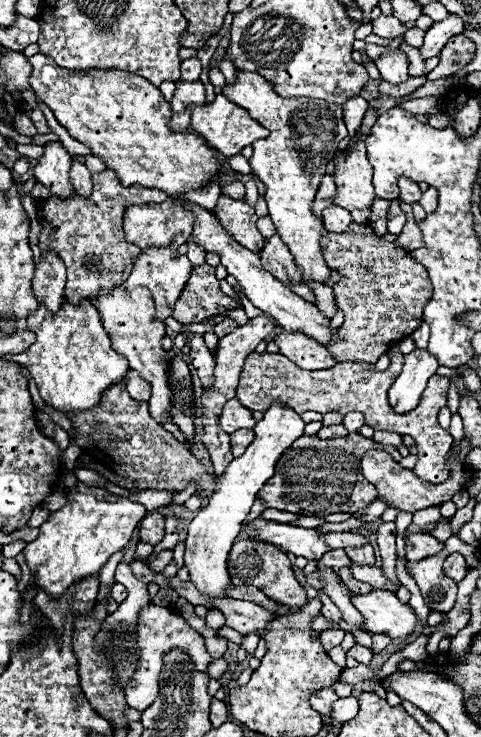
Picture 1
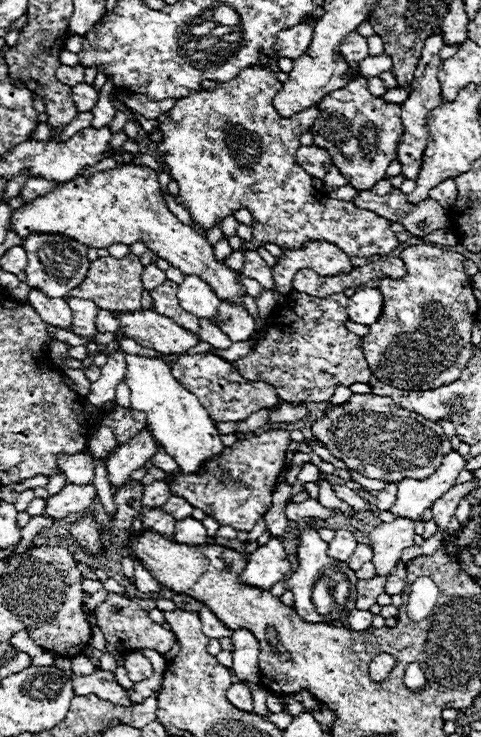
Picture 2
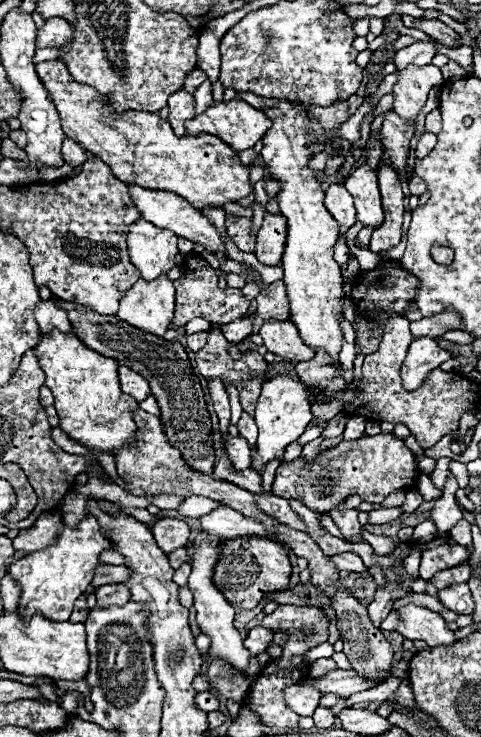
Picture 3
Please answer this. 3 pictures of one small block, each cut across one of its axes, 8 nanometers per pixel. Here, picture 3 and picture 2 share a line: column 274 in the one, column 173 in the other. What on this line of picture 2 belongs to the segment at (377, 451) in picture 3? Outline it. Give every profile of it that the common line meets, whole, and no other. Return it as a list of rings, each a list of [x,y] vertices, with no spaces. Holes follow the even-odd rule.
[[[288,430],[258,432],[254,436],[236,440],[230,448],[224,446],[218,456],[202,464],[198,474],[178,472],[166,482],[174,496],[184,498],[194,508],[200,508],[204,514],[216,518],[220,526],[232,526],[238,532],[250,532],[260,516],[270,508],[278,476],[284,468],[288,440]]]

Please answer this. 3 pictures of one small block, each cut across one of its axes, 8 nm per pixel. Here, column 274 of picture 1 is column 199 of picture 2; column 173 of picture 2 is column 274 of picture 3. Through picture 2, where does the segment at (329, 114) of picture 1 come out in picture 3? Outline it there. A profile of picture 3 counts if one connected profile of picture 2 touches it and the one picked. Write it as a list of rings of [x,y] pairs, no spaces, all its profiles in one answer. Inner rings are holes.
[[[286,102],[278,104],[278,108],[264,108],[264,114],[272,120],[272,128],[262,138],[262,160],[272,180],[282,182],[282,190],[278,192],[278,204],[280,214],[288,220],[288,238],[286,248],[282,254],[282,268],[284,268],[284,284],[288,288],[290,296],[290,322],[296,324],[300,338],[306,342],[306,346],[314,348],[314,342],[326,342],[316,344],[316,352],[322,348],[330,354],[334,360],[334,366],[340,368],[338,352],[342,348],[342,328],[340,318],[344,310],[344,292],[342,284],[344,278],[340,274],[340,266],[334,260],[334,244],[338,240],[340,228],[338,222],[330,216],[326,206],[322,204],[324,192],[320,190],[320,182],[316,180],[316,172],[308,170],[308,160],[314,156],[306,146],[312,142],[324,144],[328,142],[326,136],[322,136],[322,128],[306,116],[306,112],[300,106],[290,106]],[[312,128],[318,132],[318,140],[310,138],[306,132]]]

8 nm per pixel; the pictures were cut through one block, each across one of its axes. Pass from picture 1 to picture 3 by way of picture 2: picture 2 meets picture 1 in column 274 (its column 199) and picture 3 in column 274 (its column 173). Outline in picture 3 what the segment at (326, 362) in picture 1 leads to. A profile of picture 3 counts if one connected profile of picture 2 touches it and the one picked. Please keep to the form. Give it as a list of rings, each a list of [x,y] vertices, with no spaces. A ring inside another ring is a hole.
[[[266,320],[260,326],[258,332],[264,338],[264,346],[268,352],[278,354],[282,358],[288,358],[292,362],[304,362],[310,360],[316,352],[308,348],[302,338],[298,336],[298,330],[292,322],[278,322],[278,320]]]

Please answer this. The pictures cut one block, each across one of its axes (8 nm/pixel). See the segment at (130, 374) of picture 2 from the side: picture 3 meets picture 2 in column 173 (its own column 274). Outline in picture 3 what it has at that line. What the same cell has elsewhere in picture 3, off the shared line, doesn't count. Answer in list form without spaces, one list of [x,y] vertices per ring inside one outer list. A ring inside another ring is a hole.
[[[296,372],[276,374],[262,384],[262,394],[256,402],[256,412],[254,412],[254,420],[260,428],[258,450],[252,454],[252,468],[254,470],[262,472],[262,466],[266,462],[270,462],[274,458],[282,458],[284,448],[298,440],[308,426],[308,422],[312,420],[311,406],[304,384],[298,380]],[[264,386],[268,386],[268,388],[264,390]],[[274,428],[278,428],[278,430],[274,430]]]

